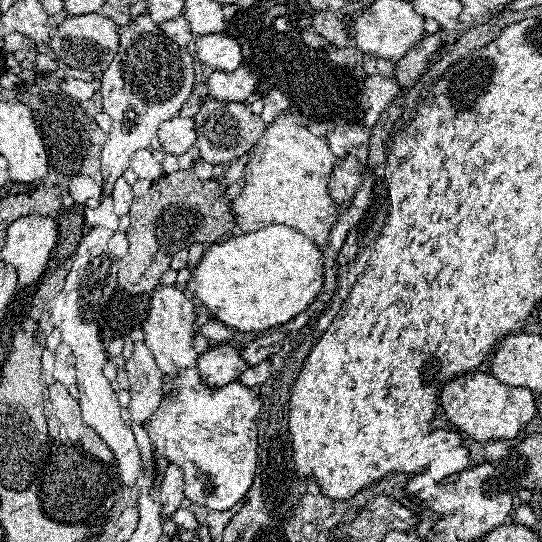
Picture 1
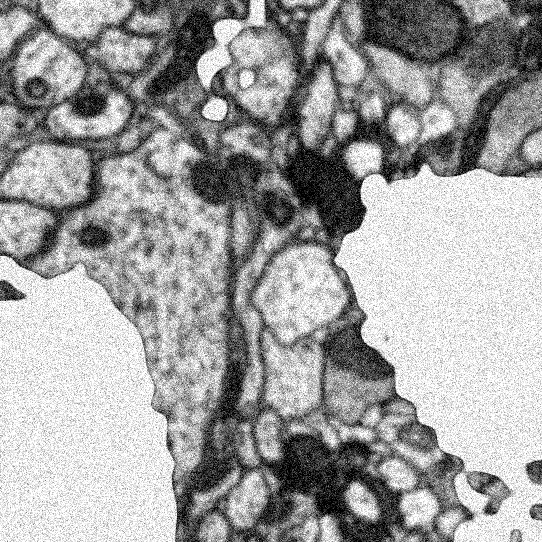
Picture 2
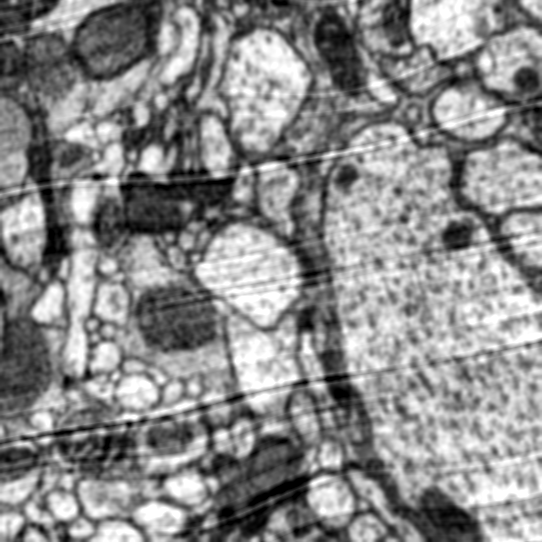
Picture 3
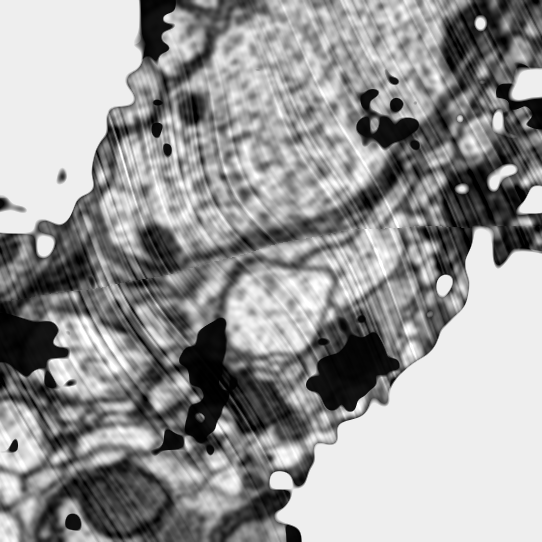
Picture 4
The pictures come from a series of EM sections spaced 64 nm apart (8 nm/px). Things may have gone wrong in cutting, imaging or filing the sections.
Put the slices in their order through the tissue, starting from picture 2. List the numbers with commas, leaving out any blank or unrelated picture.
2, 4, 3, 1

